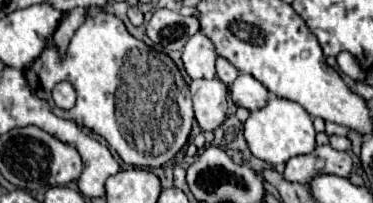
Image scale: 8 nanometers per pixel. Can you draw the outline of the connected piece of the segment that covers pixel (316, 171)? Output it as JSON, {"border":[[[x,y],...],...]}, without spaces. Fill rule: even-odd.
{"border":[[[317,146],[313,154],[291,158],[285,164],[283,178],[307,186],[315,176],[321,174],[335,174],[347,178],[351,174],[351,168],[353,162],[347,152],[333,150],[331,146]]]}

